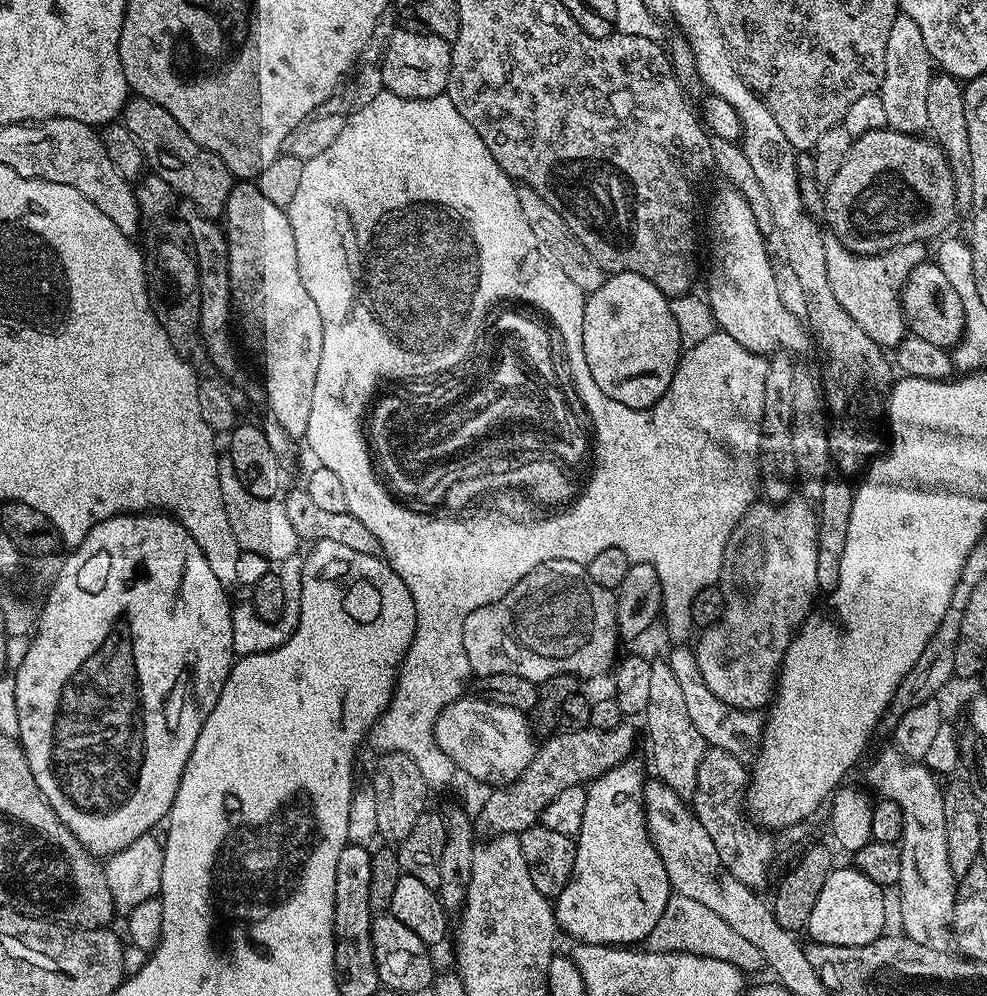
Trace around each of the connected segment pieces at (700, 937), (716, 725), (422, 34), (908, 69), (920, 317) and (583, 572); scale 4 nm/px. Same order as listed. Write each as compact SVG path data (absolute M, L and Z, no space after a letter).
M676 893L669 895L662 917L658 918L658 923L647 936L644 946L647 951L654 953L682 952L730 962L748 976L767 967L762 950L759 950L758 946L751 945L742 934L738 934L728 926L714 910L700 905L694 898Z
M676 646L672 653L666 656L670 670L674 670L674 678L678 678L678 686L682 686L682 695L686 702L686 710L690 714L690 722L698 730L705 745L721 748L739 758L746 758L759 747L764 734L765 715L759 710L742 711L739 708L726 706L702 682L702 672L698 670L696 653L691 647Z
M408 26L397 27L384 46L380 62L384 91L393 92L398 98L425 100L445 95L450 74L451 43L432 32L413 30Z
M903 14L896 15L894 26L890 26L890 38L886 38L886 74L882 78L878 93L882 98L882 107L886 110L887 127L911 136L928 132L926 93L933 75L934 61L930 50L926 50L922 30L918 30L914 18Z
M934 262L917 264L915 270L909 274L907 280L904 281L904 288L900 291L900 305L904 311L904 323L911 335L926 338L926 342L932 343L933 346L949 350L955 348L957 342L962 338L964 333L962 298L958 298L958 290L954 290L954 286L950 286L950 278L946 278L946 274L942 274L942 270Z
M547 560L525 576L498 602L474 610L462 626L462 646L466 646L466 658L473 673L483 678L490 674L522 674L537 682L554 678L558 674L570 674L587 678L600 676L617 663L616 597L613 589L598 586L590 578L587 567L578 562Z

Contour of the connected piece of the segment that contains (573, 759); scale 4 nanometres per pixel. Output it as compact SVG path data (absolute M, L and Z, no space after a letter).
M623 722L616 729L599 732L590 727L573 732L557 731L547 737L537 747L530 766L517 780L496 786L484 800L480 808L480 817L474 820L475 827L487 834L519 834L538 823L542 810L570 786L584 786L597 780L606 770L618 766L629 759L636 748L638 728L632 722Z

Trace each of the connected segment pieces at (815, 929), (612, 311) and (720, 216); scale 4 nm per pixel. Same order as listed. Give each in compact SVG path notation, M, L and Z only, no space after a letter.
M854 866L848 868L835 867L822 893L818 896L817 905L810 916L806 932L813 943L834 946L866 945L885 935L884 919L888 916L888 908L884 905L885 889L879 888L870 878L858 871Z
M629 272L611 273L598 290L587 293L582 310L582 354L586 354L586 366L590 366L590 374L594 374L594 382L598 382L598 390L606 398L631 408L652 408L666 394L682 355L678 325L669 301L654 282Z
M725 187L723 191L713 198L712 209L708 212L708 228L712 231L712 269L708 272L706 299L715 320L715 327L730 334L730 338L734 338L734 342L739 345L746 346L746 350L759 354L776 354L781 350L788 354L797 354L796 352L806 351L808 347L811 349L814 341L805 321L801 317L799 320L780 297L780 284L776 281L768 248L764 245L765 233L754 222L746 198L742 198L740 192L735 192L730 187Z

